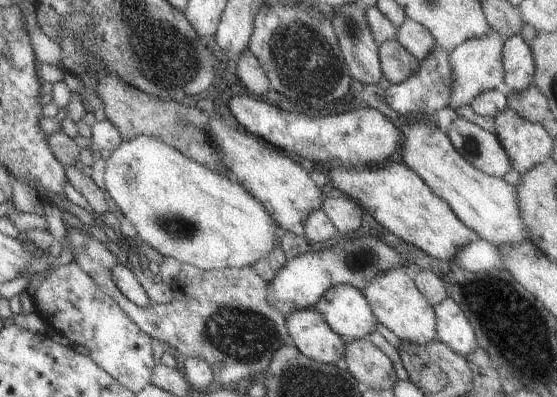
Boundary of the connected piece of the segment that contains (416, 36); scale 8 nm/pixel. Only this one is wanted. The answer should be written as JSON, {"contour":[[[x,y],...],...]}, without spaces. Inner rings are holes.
{"contour":[[[406,18],[401,26],[398,26],[396,35],[397,42],[408,50],[417,60],[423,60],[425,56],[429,56],[429,52],[433,46],[436,46],[436,40],[425,26],[421,26],[418,22]]]}

